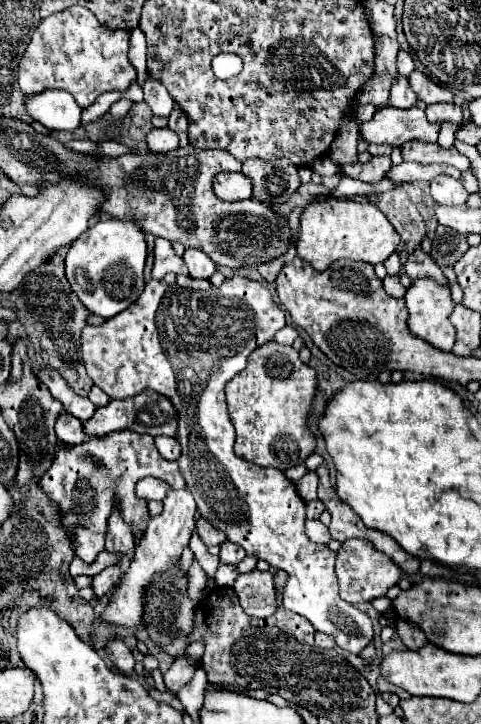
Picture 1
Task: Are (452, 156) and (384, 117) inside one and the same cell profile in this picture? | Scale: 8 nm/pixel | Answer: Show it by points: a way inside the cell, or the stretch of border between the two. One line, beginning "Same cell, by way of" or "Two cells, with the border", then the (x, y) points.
Two cells, with the border (400, 148), (403, 147), (407, 142), (412, 142), (415, 140), (422, 140), (430, 143), (437, 142)

